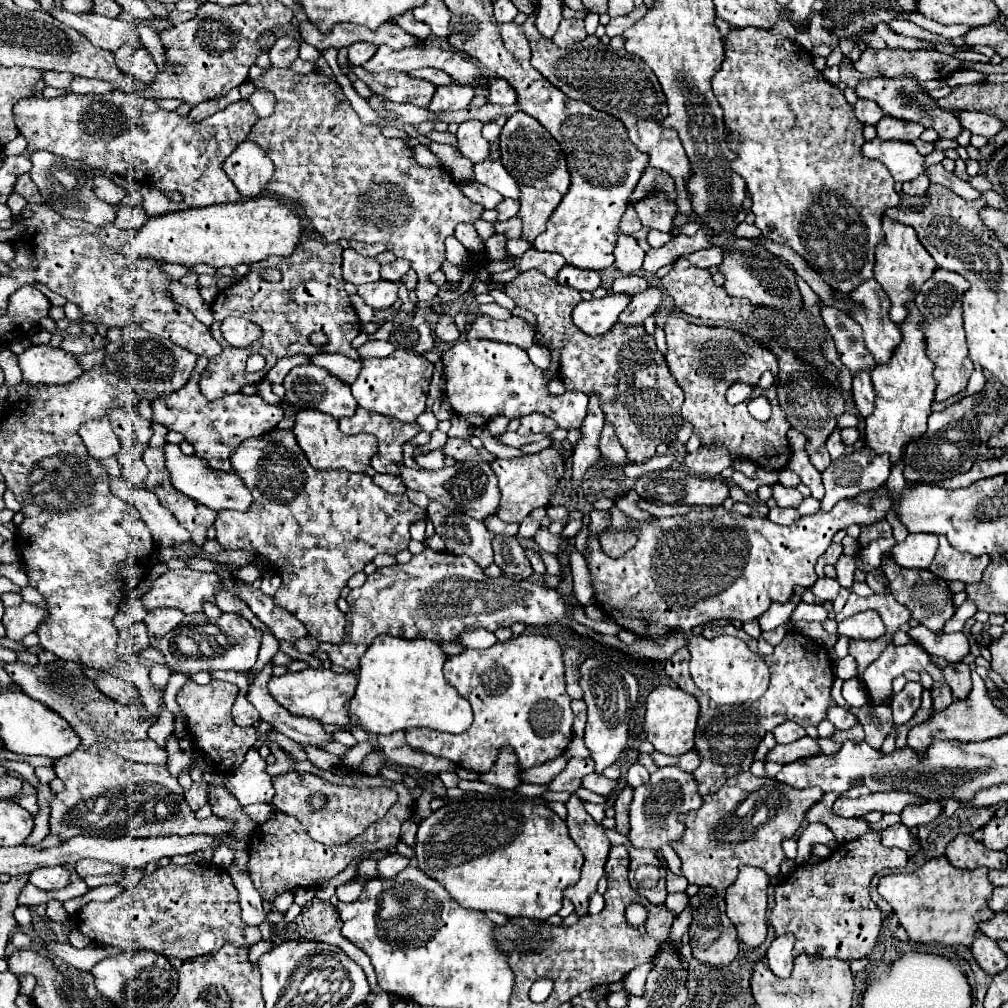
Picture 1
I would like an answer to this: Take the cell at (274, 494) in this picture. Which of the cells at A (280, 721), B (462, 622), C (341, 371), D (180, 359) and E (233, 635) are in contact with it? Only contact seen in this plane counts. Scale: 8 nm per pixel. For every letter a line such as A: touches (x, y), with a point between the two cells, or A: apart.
A: apart
B: touches (344, 635)
C: apart
D: apart
E: apart

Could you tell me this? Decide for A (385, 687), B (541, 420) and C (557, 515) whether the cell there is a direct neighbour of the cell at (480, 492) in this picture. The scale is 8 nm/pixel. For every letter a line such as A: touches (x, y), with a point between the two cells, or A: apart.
A: apart
B: apart
C: apart

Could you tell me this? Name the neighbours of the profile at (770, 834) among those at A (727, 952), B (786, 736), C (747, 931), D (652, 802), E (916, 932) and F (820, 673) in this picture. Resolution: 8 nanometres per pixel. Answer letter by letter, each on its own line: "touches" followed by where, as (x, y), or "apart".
A: touches (709, 886)
B: apart
C: touches (751, 866)
D: touches (683, 823)
E: apart
F: touches (725, 781)

